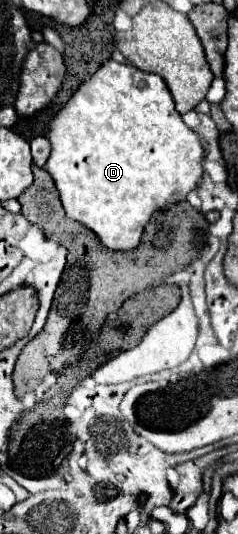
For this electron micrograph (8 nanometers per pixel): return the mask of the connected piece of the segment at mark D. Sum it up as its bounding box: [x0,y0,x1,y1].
[46,59,204,251]

